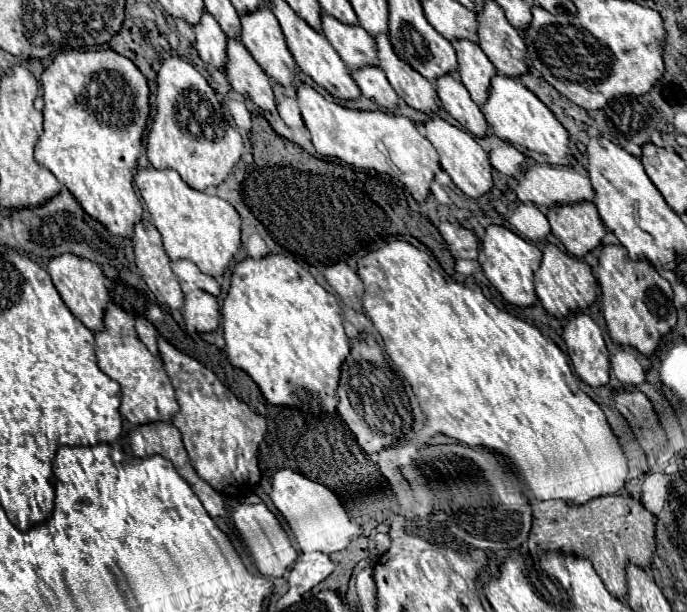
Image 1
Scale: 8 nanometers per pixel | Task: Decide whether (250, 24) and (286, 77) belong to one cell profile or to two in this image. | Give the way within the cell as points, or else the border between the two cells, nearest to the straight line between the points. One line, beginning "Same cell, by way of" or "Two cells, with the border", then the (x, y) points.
Same cell, by way of (268, 49)

